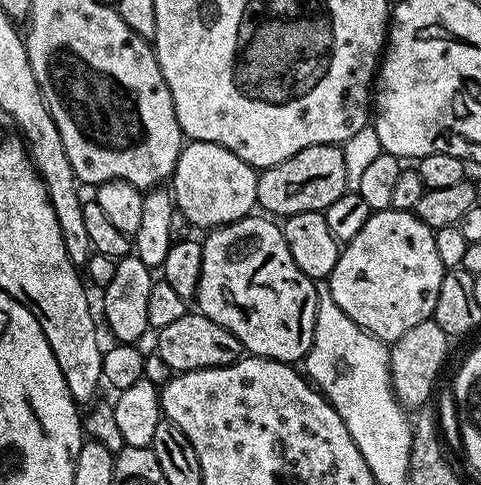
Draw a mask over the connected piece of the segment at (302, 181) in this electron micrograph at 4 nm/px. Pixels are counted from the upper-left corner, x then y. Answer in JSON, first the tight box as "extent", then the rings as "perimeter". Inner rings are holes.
{"extent":[256,144,349,218],"perimeter":[[[319,144],[306,146],[306,150],[298,150],[294,158],[286,158],[286,162],[278,166],[263,169],[256,178],[256,202],[265,213],[276,218],[307,212],[324,213],[349,188],[343,147],[338,144]]]}

